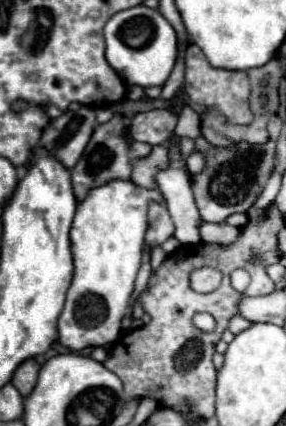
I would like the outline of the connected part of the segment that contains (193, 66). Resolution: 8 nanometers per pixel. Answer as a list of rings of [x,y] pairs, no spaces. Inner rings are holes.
[[[189,45],[187,53],[185,53],[185,83],[183,83],[185,93],[191,97],[193,103],[199,103],[203,109],[217,109],[227,123],[233,125],[249,125],[253,119],[253,113],[249,111],[249,95],[251,95],[251,85],[249,85],[249,77],[245,71],[225,71],[225,69],[213,69],[207,61],[205,55],[201,53],[201,49],[197,45]]]

